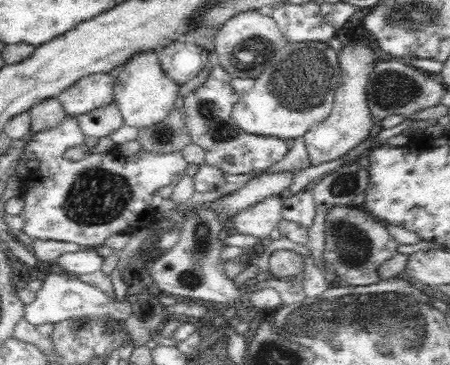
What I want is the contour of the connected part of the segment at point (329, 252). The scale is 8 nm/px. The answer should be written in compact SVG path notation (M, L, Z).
M332 205L324 215L324 231L323 258L333 265L337 278L343 285L364 286L380 283L381 278L376 269L380 264L394 257L400 245L390 235L385 223L358 206Z

